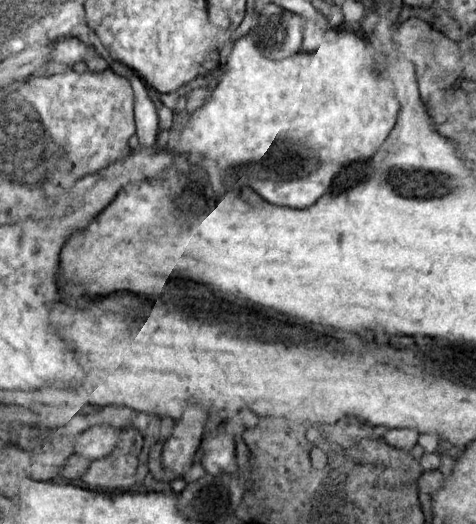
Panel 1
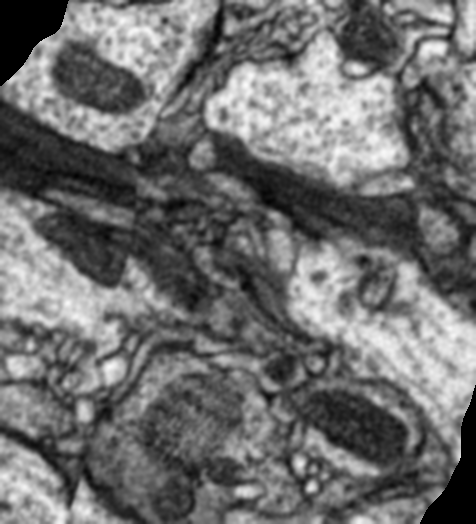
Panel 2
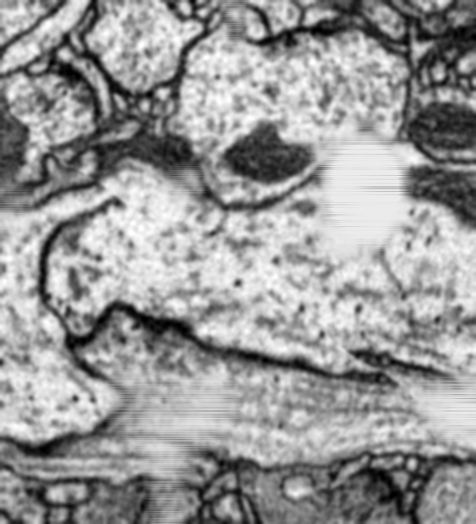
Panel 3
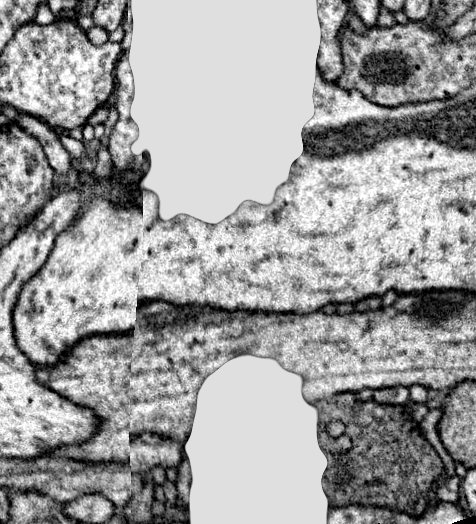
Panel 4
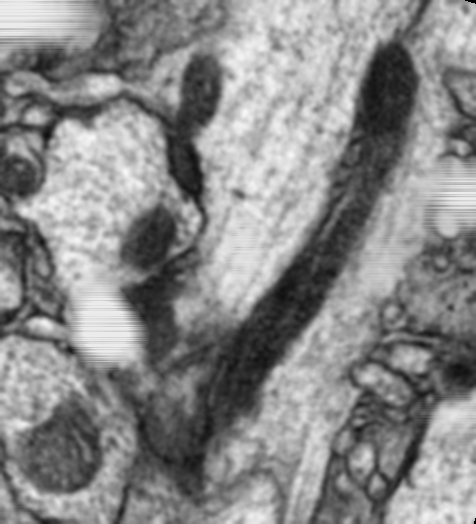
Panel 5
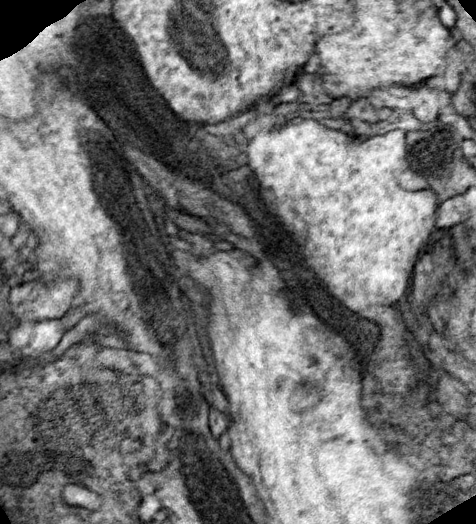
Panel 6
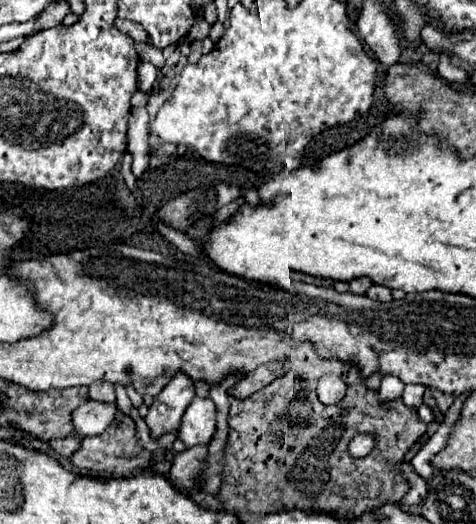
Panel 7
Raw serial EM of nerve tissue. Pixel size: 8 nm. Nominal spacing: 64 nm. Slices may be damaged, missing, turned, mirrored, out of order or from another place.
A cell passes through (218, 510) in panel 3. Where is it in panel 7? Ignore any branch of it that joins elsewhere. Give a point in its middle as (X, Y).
(198, 427)

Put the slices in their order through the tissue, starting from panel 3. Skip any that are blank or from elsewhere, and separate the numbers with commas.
3, 4, 1, 5, 7, 6, 2

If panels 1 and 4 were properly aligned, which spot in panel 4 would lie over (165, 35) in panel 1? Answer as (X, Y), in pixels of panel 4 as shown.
(54, 76)

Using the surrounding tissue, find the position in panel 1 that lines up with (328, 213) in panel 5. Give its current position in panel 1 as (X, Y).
(338, 326)

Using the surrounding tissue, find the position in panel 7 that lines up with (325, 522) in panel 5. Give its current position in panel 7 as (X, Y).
(18, 397)

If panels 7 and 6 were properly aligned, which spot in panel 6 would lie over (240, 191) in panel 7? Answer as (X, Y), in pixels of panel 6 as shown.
(254, 238)

